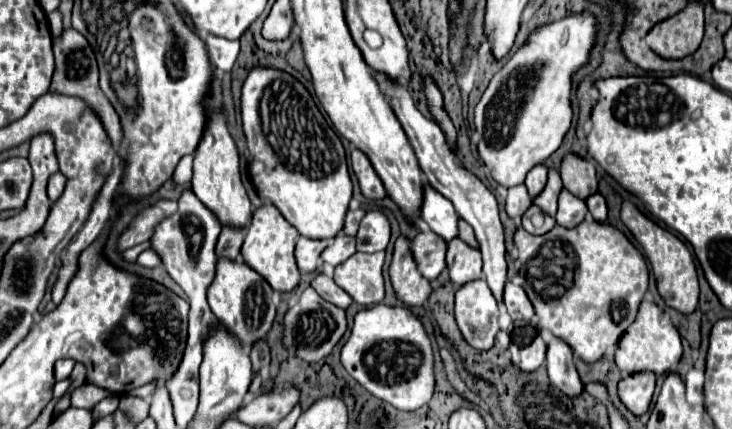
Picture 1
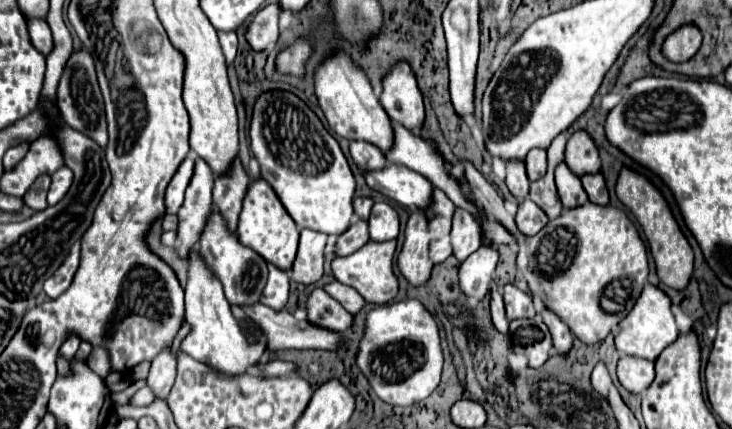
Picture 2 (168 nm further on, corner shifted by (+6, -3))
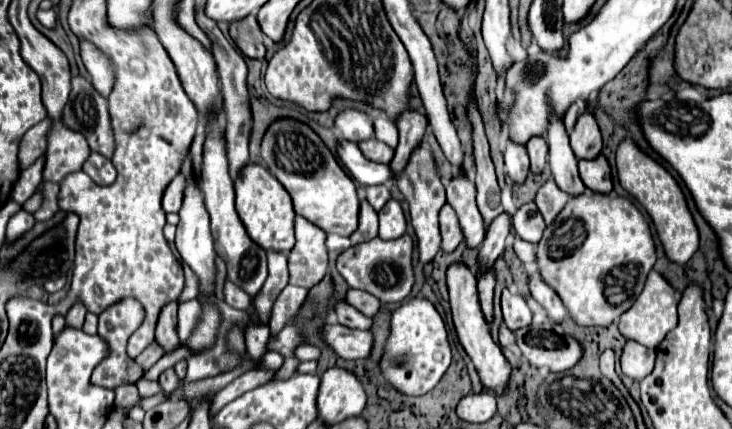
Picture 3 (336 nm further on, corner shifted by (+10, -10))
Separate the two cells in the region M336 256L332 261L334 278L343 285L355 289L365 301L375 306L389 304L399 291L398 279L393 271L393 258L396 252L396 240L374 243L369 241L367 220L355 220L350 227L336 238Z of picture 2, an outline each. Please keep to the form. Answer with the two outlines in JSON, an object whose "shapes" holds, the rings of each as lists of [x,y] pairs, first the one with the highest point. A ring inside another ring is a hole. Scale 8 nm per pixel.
{"shapes":[[[[355,220],[350,227],[336,238],[336,257],[347,257],[369,242],[367,220]]],[[[396,240],[383,243],[369,241],[347,257],[335,257],[331,269],[335,280],[355,289],[355,292],[359,293],[368,303],[374,303],[375,306],[389,304],[399,291],[399,281],[393,271],[396,246]]]]}

